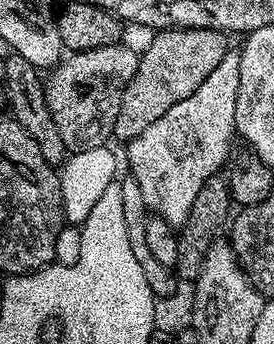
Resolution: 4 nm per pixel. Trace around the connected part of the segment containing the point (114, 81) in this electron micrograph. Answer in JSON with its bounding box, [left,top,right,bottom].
[45,42,140,153]

